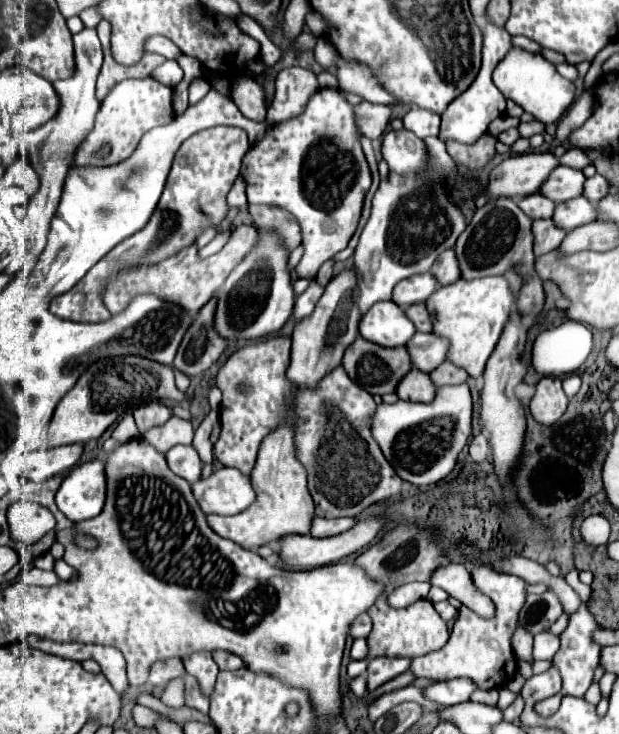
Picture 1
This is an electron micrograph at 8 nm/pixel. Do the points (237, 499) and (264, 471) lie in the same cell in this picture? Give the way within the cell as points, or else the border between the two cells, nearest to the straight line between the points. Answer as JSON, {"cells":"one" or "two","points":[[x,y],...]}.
{"cells":"two","points":[[227,516],[237,515],[237,513],[245,511],[256,499],[254,481],[250,480],[250,476]]}

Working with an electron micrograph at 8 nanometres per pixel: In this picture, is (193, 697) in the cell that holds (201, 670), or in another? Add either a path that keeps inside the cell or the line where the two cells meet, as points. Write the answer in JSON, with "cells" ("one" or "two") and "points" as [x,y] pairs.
{"cells":"two","points":[[186,674],[195,677],[195,679],[197,679],[198,681],[198,688],[201,688],[202,696],[210,698]]}

